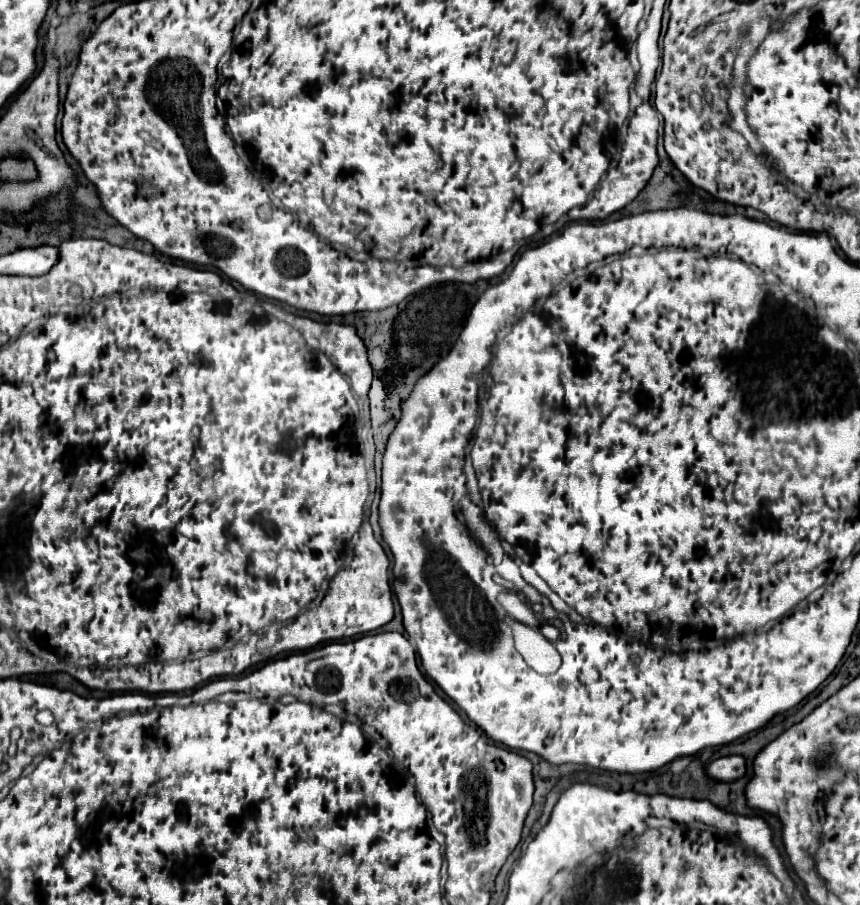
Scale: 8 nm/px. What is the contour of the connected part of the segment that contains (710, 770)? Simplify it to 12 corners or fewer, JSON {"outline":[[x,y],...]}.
{"outline":[[724,756],[706,766],[718,782],[734,782],[746,772],[742,756]]}

